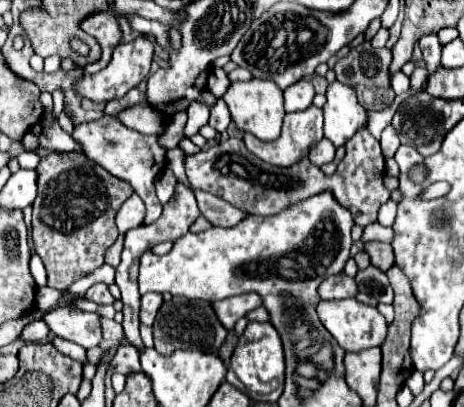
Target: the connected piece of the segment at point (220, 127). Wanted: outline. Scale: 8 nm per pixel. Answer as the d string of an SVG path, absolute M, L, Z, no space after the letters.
M217 99L217 103L211 107L209 125L211 125L215 131L223 133L223 131L227 131L229 123L231 123L231 115L229 115L229 109L227 109L227 105L225 105L225 101L223 101L223 99Z

